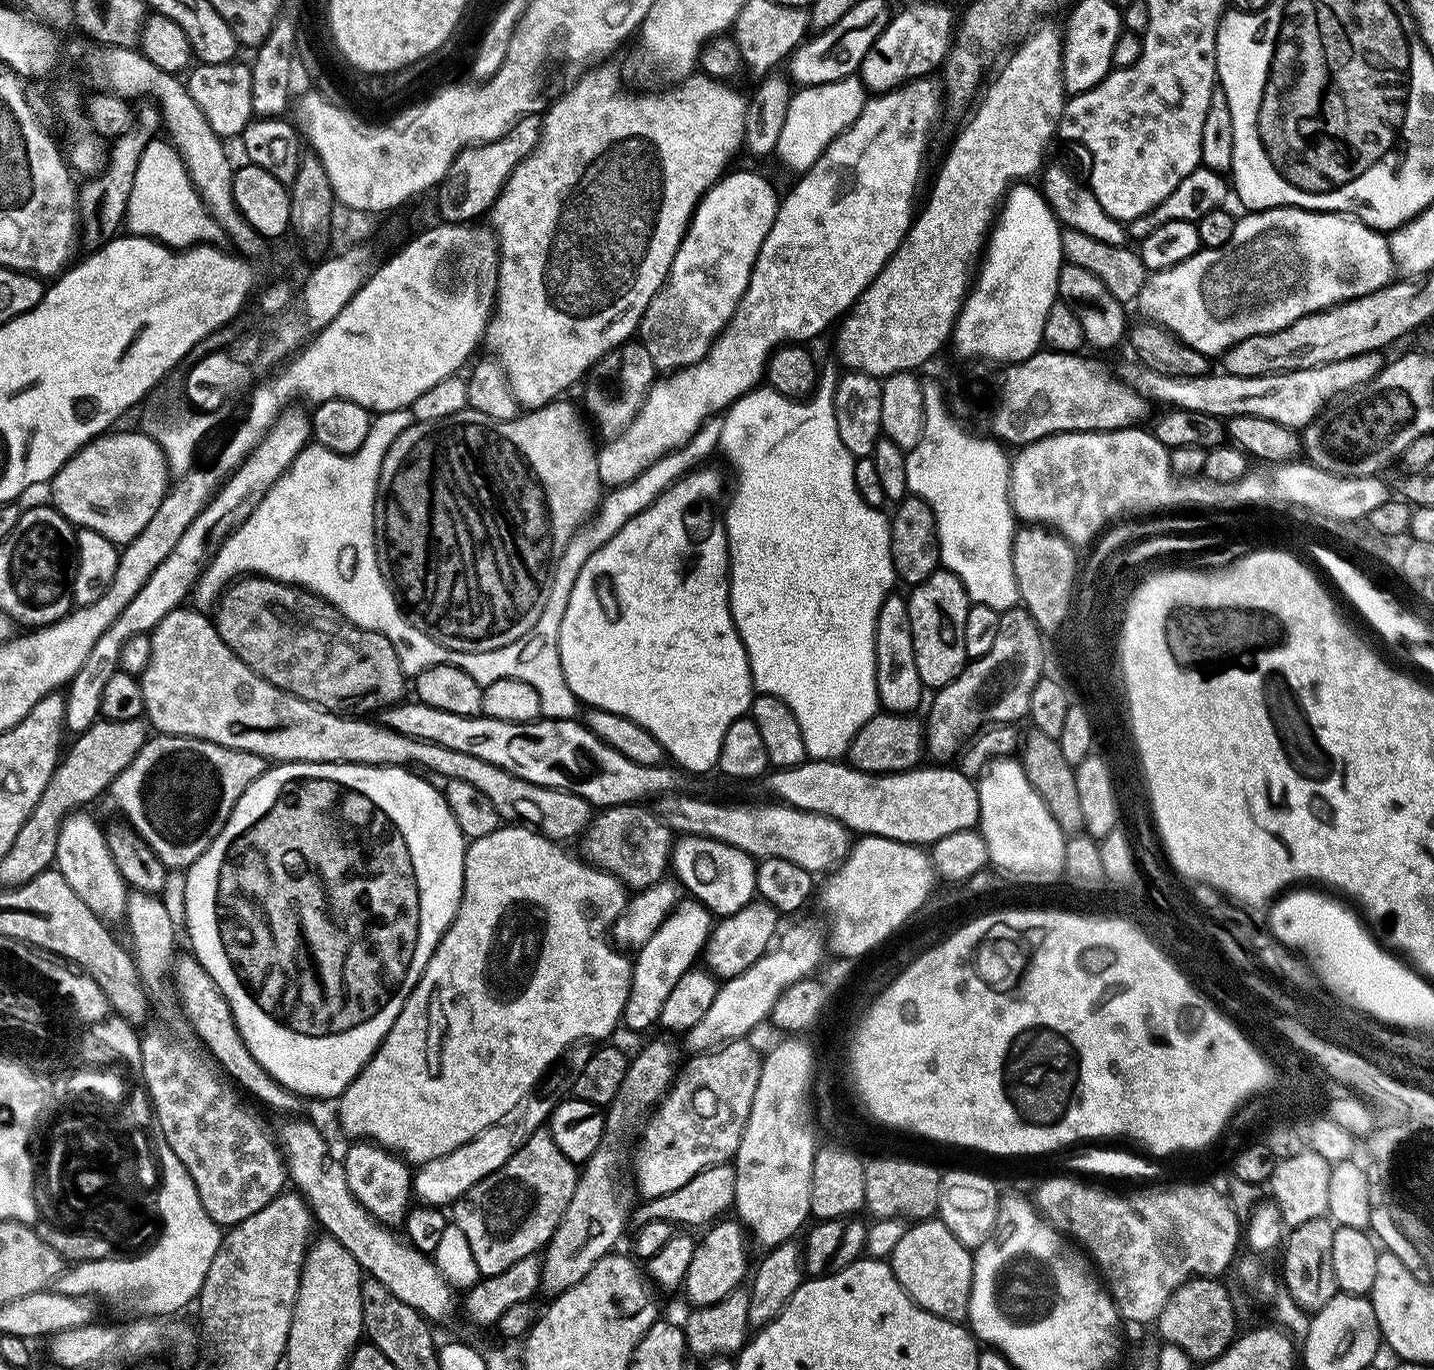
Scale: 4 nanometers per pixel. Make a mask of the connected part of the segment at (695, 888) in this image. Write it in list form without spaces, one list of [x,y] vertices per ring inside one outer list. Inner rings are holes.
[[[684,836],[672,849],[671,871],[691,899],[700,901],[713,917],[737,916],[757,899],[758,861],[756,857],[702,836]]]

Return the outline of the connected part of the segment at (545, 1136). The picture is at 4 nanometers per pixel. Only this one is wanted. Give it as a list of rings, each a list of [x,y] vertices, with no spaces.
[[[541,1130],[530,1138],[530,1142],[526,1142],[526,1146],[522,1146],[522,1150],[518,1150],[518,1154],[514,1154],[514,1158],[510,1158],[510,1162],[506,1162],[506,1166],[502,1166],[502,1170],[498,1170],[498,1174],[478,1182],[474,1190],[456,1201],[454,1224],[466,1234],[475,1271],[484,1278],[497,1276],[502,1274],[502,1270],[510,1270],[516,1262],[522,1262],[522,1258],[543,1253],[574,1198],[577,1179],[577,1165],[572,1164],[570,1158],[558,1150],[558,1146],[554,1146],[554,1138],[548,1131]]]

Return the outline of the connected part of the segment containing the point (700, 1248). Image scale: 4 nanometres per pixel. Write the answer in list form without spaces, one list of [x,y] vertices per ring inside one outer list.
[[[730,1219],[709,1227],[704,1232],[706,1233],[704,1241],[701,1239],[696,1245],[696,1253],[682,1285],[683,1291],[688,1291],[688,1300],[692,1303],[693,1309],[709,1308],[730,1298],[730,1294],[741,1291],[743,1284],[740,1283],[744,1279],[745,1281],[749,1279],[748,1244],[750,1245],[750,1236],[744,1224]]]

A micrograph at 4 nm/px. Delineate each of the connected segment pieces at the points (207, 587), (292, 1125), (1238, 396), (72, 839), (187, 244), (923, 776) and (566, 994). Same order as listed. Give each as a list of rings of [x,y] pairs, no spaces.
[[[407,409],[377,415],[366,441],[354,455],[337,454],[319,443],[304,448],[287,474],[267,492],[259,508],[225,540],[219,552],[205,567],[194,589],[194,599],[201,604],[197,605],[204,610],[208,610],[208,607],[211,609],[233,582],[247,576],[259,576],[280,584],[294,585],[322,597],[353,625],[366,629],[367,632],[377,632],[379,628],[402,628],[392,645],[399,656],[400,668],[407,677],[415,678],[432,669],[430,664],[412,668],[416,660],[424,660],[424,648],[432,648],[432,652],[436,652],[439,643],[424,631],[418,630],[404,615],[396,593],[381,572],[376,546],[378,486],[383,481],[389,456],[395,449],[398,438],[406,436],[414,423],[411,411]]]
[[[288,1118],[283,1121],[285,1124],[280,1128],[280,1136],[278,1132],[278,1143],[288,1166],[289,1181],[294,1185],[295,1191],[299,1192],[305,1202],[308,1203],[315,1223],[319,1227],[321,1224],[328,1231],[325,1233],[331,1239],[336,1240],[342,1246],[346,1246],[346,1250],[359,1262],[361,1269],[371,1279],[377,1280],[382,1286],[386,1286],[386,1290],[390,1290],[390,1294],[394,1294],[394,1298],[406,1302],[406,1306],[410,1306],[416,1312],[419,1312],[429,1322],[450,1319],[452,1311],[458,1308],[458,1300],[456,1304],[454,1294],[456,1292],[447,1278],[440,1273],[435,1259],[431,1255],[421,1253],[412,1243],[405,1242],[403,1239],[400,1241],[393,1229],[379,1224],[378,1221],[373,1219],[372,1215],[354,1198],[354,1194],[350,1190],[350,1182],[346,1182],[346,1170],[343,1163],[337,1157],[336,1160],[332,1157],[332,1152],[328,1149],[323,1134],[310,1121],[300,1119]]]
[[[1370,353],[1314,370],[1283,372],[1262,378],[1238,378],[1228,373],[1219,374],[1220,376],[1209,374],[1202,378],[1170,378],[1144,368],[1140,370],[1138,378],[1133,379],[1132,384],[1150,402],[1166,404],[1164,406],[1168,408],[1210,414],[1211,417],[1223,420],[1234,417],[1265,418],[1266,421],[1300,432],[1319,415],[1321,417],[1326,407],[1341,396],[1372,381],[1386,366],[1382,359],[1381,353]]]
[[[78,810],[61,824],[56,855],[57,871],[63,874],[92,913],[105,923],[114,924],[127,917],[130,888],[121,876],[109,850],[106,832],[100,828],[87,811]]]
[[[157,138],[149,142],[145,153],[142,154],[141,164],[138,166],[137,176],[134,178],[133,194],[129,200],[126,228],[133,236],[146,236],[173,250],[208,246],[213,242],[225,239],[224,232],[208,212],[208,207],[204,204],[203,198],[199,196],[194,182],[188,177],[187,169],[179,153],[164,138]]]
[[[809,759],[796,768],[773,771],[767,780],[769,790],[782,799],[779,801],[787,807],[834,818],[845,824],[853,834],[877,836],[910,845],[933,846],[950,835],[973,831],[980,822],[980,804],[978,787],[971,778],[964,777],[952,766],[932,767],[936,768],[921,766],[911,772],[900,772],[897,776],[871,776],[847,762]]]
[[[502,826],[494,834],[478,838],[467,845],[464,897],[452,928],[441,938],[437,952],[430,958],[418,986],[410,994],[390,1034],[382,1042],[372,1061],[364,1067],[362,1074],[358,1074],[356,1081],[344,1091],[338,1101],[340,1128],[346,1135],[353,1136],[353,1141],[379,1144],[381,1148],[397,1153],[400,1159],[407,1160],[412,1166],[423,1166],[438,1158],[446,1158],[446,1154],[454,1154],[454,1150],[466,1146],[466,1142],[474,1142],[474,1138],[490,1130],[490,1126],[500,1124],[513,1115],[541,1087],[540,1079],[581,1042],[607,1041],[604,1039],[616,1027],[621,1027],[632,989],[634,964],[627,955],[621,954],[615,947],[611,948],[614,940],[608,935],[611,934],[612,927],[615,929],[621,923],[621,916],[630,901],[629,889],[625,888],[617,876],[603,872],[579,855],[571,856],[560,848],[563,847],[557,841],[541,836],[527,826]]]

